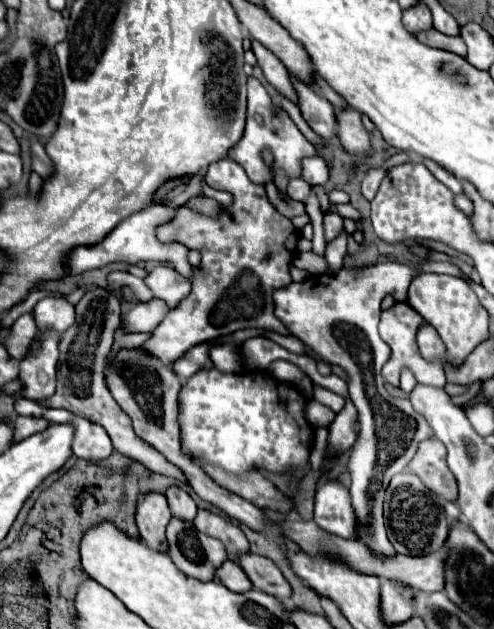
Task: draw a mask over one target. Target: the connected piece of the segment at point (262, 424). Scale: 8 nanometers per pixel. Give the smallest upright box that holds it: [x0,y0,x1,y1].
[180,368,314,474]

